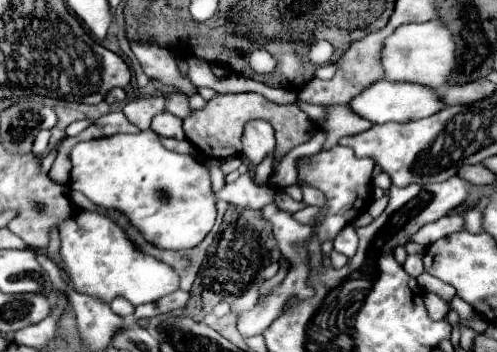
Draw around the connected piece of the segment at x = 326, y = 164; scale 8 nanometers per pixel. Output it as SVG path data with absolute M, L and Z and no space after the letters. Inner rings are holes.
M336 145L328 151L320 151L312 157L300 159L300 167L298 167L300 179L304 179L312 187L324 191L324 195L328 197L328 203L326 203L328 213L326 213L326 219L318 227L320 241L334 239L340 229L350 225L360 213L368 211L368 205L372 203L372 195L370 195L372 169L374 169L372 159L368 159L368 157L358 159L354 155L352 147L342 147L342 145ZM356 201L358 201L358 207L356 207Z

